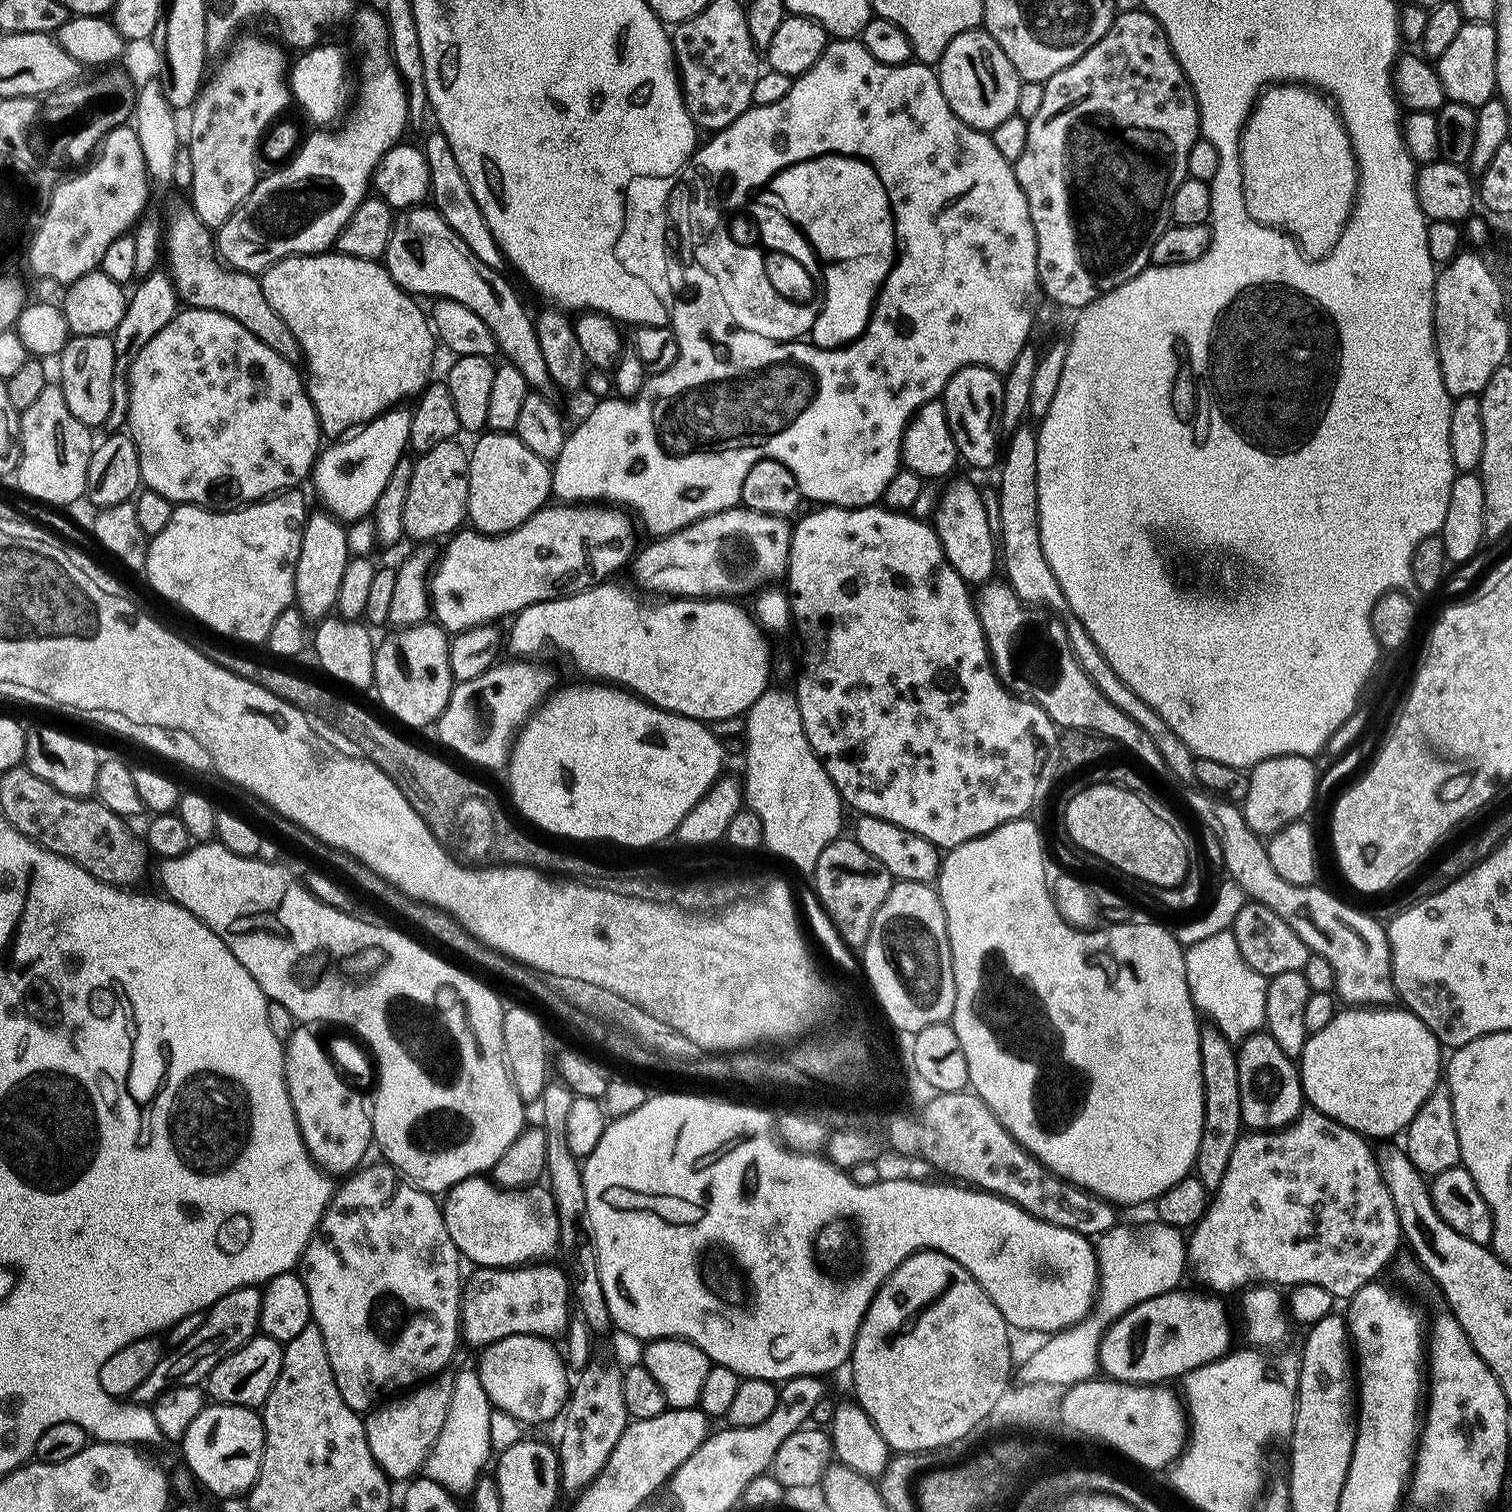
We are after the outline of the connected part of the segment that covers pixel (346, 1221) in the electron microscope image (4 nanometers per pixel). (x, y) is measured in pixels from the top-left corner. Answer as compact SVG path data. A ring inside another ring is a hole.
M380 1162L377 1168L367 1168L349 1175L341 1183L345 1183L341 1188L339 1185L338 1191L332 1197L332 1204L328 1207L327 1214L324 1215L324 1221L320 1223L320 1230L308 1243L302 1261L302 1277L306 1290L309 1291L312 1319L326 1338L326 1350L330 1354L330 1366L334 1370L334 1378L342 1390L342 1398L346 1398L346 1406L350 1406L355 1412L361 1414L368 1414L381 1402L387 1401L397 1394L407 1393L432 1380L433 1377L439 1376L449 1367L448 1363L455 1358L456 1347L462 1344L462 1336L460 1340L460 1304L462 1305L460 1264L462 1265L462 1257L454 1246L454 1238L450 1238L450 1230L446 1230L441 1201L405 1180L395 1168L387 1163Z

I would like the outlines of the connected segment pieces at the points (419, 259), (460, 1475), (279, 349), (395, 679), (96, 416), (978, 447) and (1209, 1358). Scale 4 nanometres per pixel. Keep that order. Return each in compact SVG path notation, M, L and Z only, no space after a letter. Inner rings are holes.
M410 207L397 219L383 263L396 285L409 296L453 300L462 302L466 310L474 310L474 314L490 326L502 356L504 352L503 359L522 370L522 378L526 378L529 389L544 394L549 391L547 388L553 387L550 366L546 366L546 358L542 358L540 333L534 316L532 320L515 286L507 280L504 272L495 272L486 266L486 262L479 260L474 250L470 250L454 230L450 230L435 207Z
M479 1371L460 1372L456 1377L456 1393L453 1406L446 1419L445 1429L442 1430L432 1453L427 1460L427 1479L438 1482L447 1492L457 1498L472 1494L481 1476L485 1475L484 1468L493 1459L494 1451L491 1444L491 1416L494 1407L488 1400L486 1390L480 1381Z
M185 210L181 216L173 218L172 225L170 223L167 225L166 264L167 260L168 266L166 268L170 273L176 293L188 308L201 308L218 314L226 314L230 318L234 318L234 322L242 322L242 326L246 326L246 330L250 330L250 334L254 334L254 338L266 342L266 346L270 346L270 350L282 354L282 358L286 358L286 362L299 365L304 360L304 351L298 338L294 338L294 330L290 330L286 326L286 322L282 322L282 318L278 318L278 310L274 310L274 306L270 306L264 293L263 283L257 277L250 275L249 272L238 272L235 268L224 263L218 251L218 240L213 229L206 227L196 217L195 212Z
M425 622L404 630L408 636L404 636L400 644L381 643L377 647L374 688L376 692L384 688L384 696L379 703L390 715L397 716L408 728L424 728L439 721L452 697L452 645L449 633L435 622Z
M77 336L69 339L67 346L58 357L60 377L58 383L64 389L66 402L74 418L88 428L99 430L112 416L116 404L115 342L112 336Z
M964 368L954 374L954 378L950 378L942 401L959 459L980 472L987 468L995 469L1002 460L1000 436L1004 423L1004 376L993 368Z
M1184 1291L1168 1292L1165 1296L1148 1300L1120 1317L1108 1329L1104 1343L1100 1345L1100 1367L1107 1379L1121 1384L1160 1386L1165 1382L1172 1382L1168 1380L1179 1381L1192 1371L1221 1360L1233 1351L1232 1324L1228 1321L1228 1312L1224 1309L1223 1302L1220 1301L1223 1299L1212 1294L1195 1296L1192 1292Z

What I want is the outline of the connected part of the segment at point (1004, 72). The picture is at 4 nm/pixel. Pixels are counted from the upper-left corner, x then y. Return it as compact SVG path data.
M977 30L954 38L940 59L938 75L950 110L954 110L966 126L991 134L1016 115L1022 81L1010 58L1006 58L1002 46L994 42L989 32Z

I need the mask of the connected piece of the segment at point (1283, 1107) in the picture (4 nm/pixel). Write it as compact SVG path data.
M1268 1032L1249 1036L1237 1051L1242 1123L1251 1131L1274 1132L1287 1128L1306 1106L1301 1073Z

